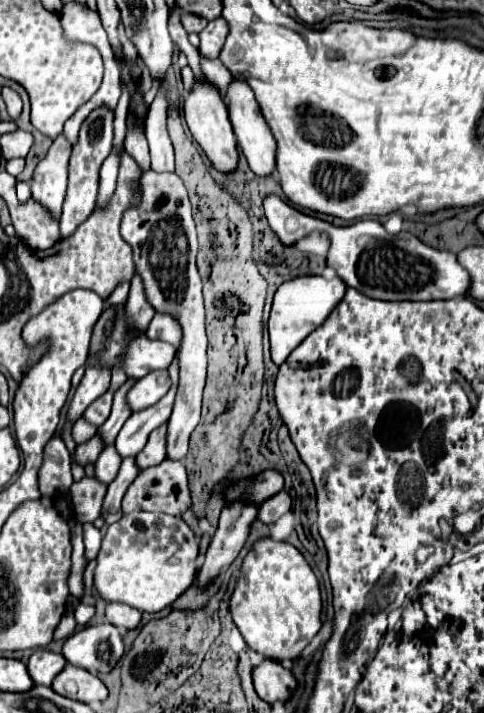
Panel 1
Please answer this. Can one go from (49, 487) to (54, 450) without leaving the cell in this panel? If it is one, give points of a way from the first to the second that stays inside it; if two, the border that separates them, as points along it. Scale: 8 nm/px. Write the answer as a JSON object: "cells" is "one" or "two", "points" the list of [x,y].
{"cells":"one","points":[[48,469]]}

